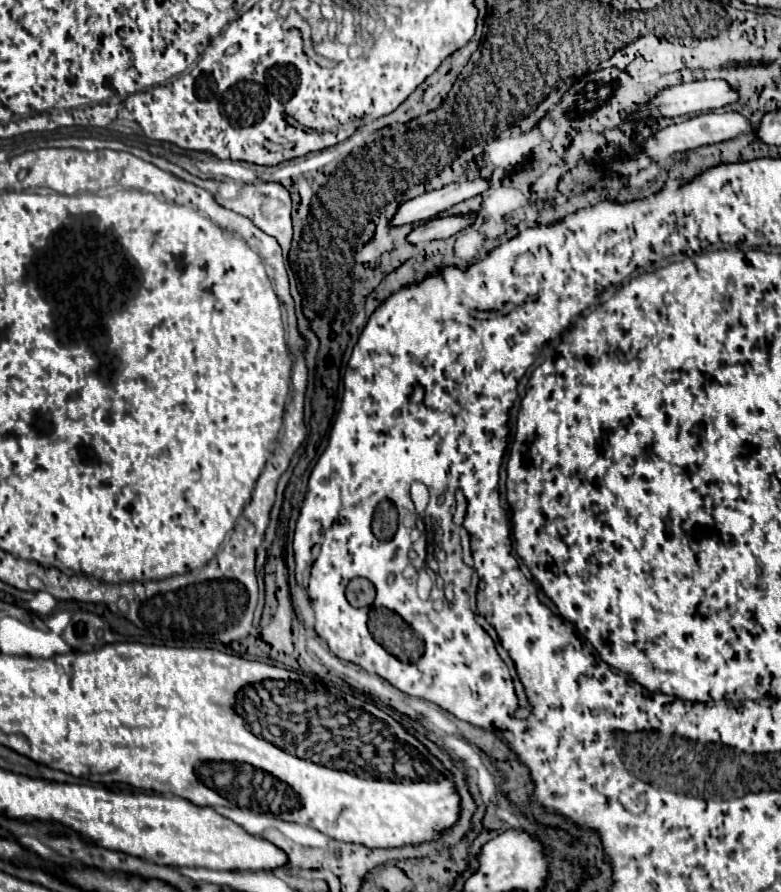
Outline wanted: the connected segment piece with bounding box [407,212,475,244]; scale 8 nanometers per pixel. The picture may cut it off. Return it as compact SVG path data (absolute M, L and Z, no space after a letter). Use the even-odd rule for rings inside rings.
M475 212L437 216L425 224L419 224L407 238L413 244L421 244L427 240L445 240L445 238L455 236L457 232L469 228L473 222L475 222Z

